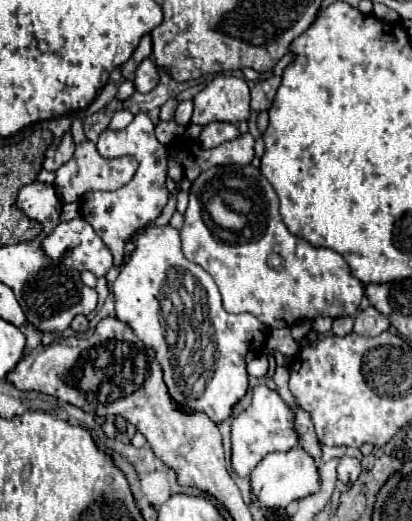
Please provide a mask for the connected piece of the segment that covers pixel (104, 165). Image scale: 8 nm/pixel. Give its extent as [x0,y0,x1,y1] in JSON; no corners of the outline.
[54,140,138,202]

